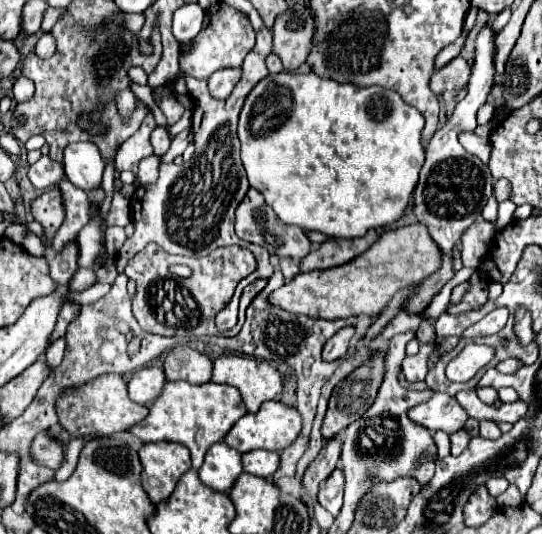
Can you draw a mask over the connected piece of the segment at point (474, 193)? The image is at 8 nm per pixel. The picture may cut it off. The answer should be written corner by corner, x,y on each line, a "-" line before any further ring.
485,25
475,41
475,63
471,69
469,85
467,85
467,97
457,103
453,115
447,119
447,123
435,133
431,143
427,145
427,159
419,175
419,185
413,193
415,201
415,215
419,223
427,225
429,235
433,241
441,247
445,253
445,243
453,245
455,239
461,237
461,231
465,231
471,223
481,219
481,209
485,207
487,199
493,195
491,187
491,173
487,165
481,163
479,157
465,151
465,147
459,143
459,133
475,131
477,127
477,109
487,101
487,95
491,93
493,83
493,53
495,53
495,37
493,37
491,25

